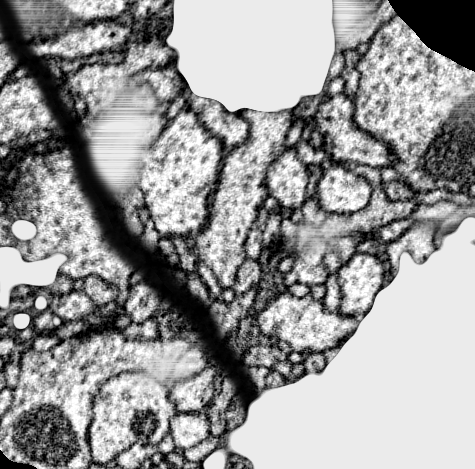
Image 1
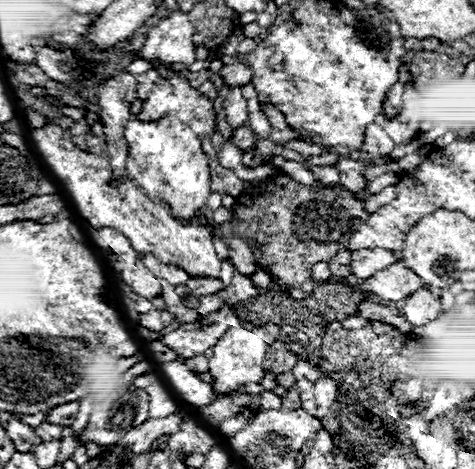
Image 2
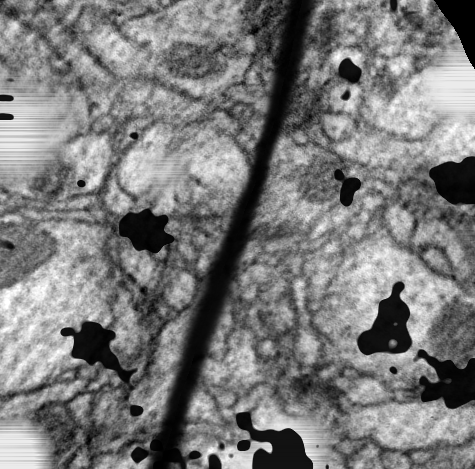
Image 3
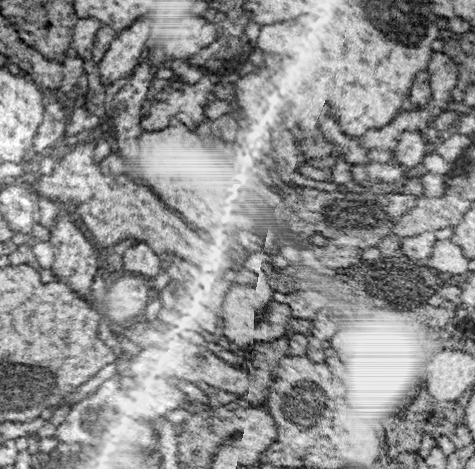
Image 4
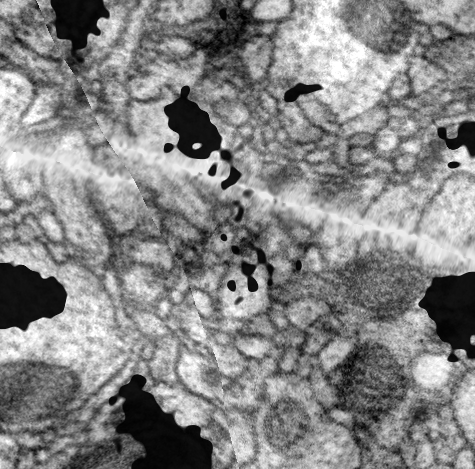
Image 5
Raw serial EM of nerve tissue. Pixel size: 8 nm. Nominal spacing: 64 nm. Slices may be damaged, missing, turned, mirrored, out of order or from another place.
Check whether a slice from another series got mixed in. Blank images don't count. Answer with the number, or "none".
none

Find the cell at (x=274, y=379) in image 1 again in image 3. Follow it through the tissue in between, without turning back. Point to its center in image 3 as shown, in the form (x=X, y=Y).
(x=254, y=83)

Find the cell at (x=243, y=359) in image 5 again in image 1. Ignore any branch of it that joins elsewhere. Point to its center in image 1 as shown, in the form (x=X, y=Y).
(x=361, y=277)

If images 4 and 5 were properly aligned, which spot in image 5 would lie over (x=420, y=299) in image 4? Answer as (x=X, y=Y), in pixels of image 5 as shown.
(x=399, y=304)

